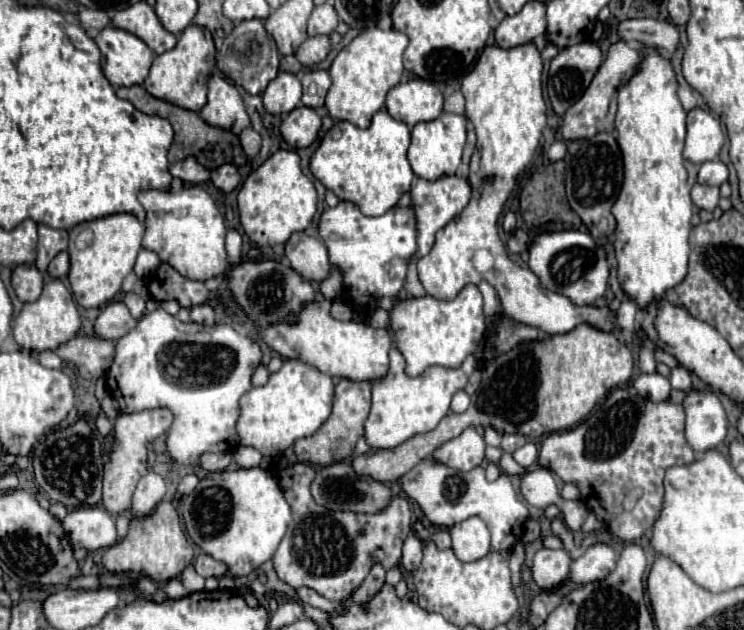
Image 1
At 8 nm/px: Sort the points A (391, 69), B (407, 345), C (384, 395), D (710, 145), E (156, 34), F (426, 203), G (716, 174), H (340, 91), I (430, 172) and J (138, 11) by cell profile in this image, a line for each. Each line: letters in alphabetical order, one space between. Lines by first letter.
A H
B
C
D
E J
F
G
I

